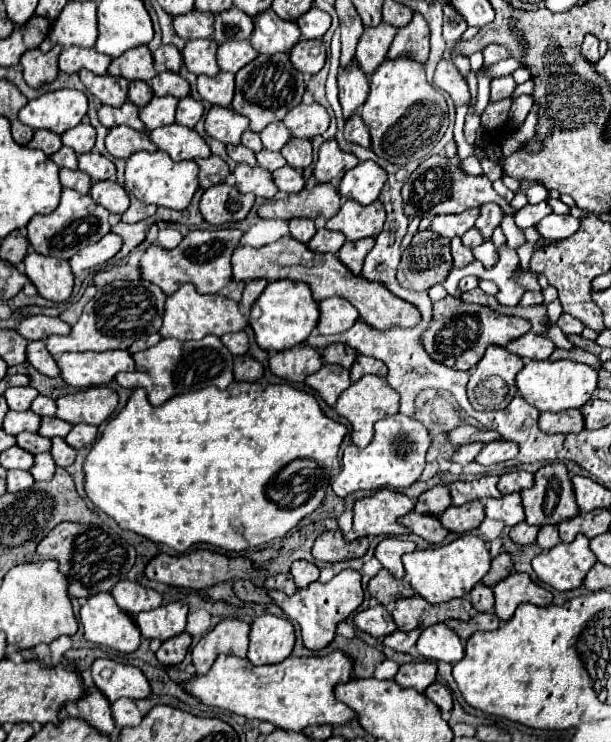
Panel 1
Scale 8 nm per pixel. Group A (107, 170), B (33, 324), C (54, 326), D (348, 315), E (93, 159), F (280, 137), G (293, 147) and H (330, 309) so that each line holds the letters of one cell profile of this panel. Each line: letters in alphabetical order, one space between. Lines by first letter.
A E
B C
D H
F
G

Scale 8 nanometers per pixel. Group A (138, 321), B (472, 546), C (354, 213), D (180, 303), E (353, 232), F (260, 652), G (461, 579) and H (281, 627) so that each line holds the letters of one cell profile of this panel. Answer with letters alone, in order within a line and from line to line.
A
B G
C E
D
F H

